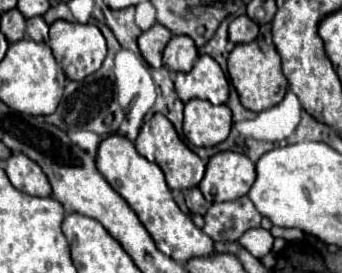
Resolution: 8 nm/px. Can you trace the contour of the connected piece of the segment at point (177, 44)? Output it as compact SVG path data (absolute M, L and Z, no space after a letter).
M173 36L163 50L163 64L175 72L189 72L197 56L197 48L189 36Z

